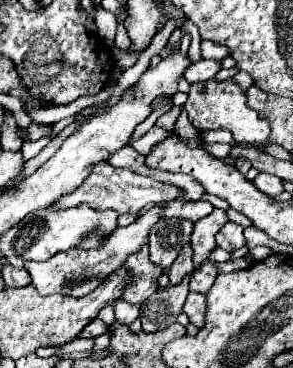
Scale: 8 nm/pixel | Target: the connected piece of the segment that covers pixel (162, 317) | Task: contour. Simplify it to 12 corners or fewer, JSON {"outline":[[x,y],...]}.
{"outline":[[190,275],[176,287],[152,293],[140,305],[144,331],[176,323]]}

